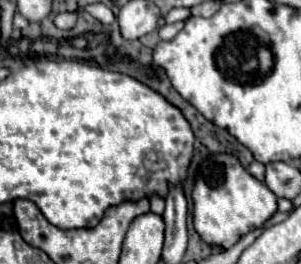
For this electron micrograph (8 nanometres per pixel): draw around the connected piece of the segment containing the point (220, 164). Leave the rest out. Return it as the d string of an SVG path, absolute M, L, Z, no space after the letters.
M229 153L209 155L199 167L193 183L193 225L201 239L209 245L235 245L245 233L261 227L275 211L277 197L267 189L265 183L257 181L237 157Z

